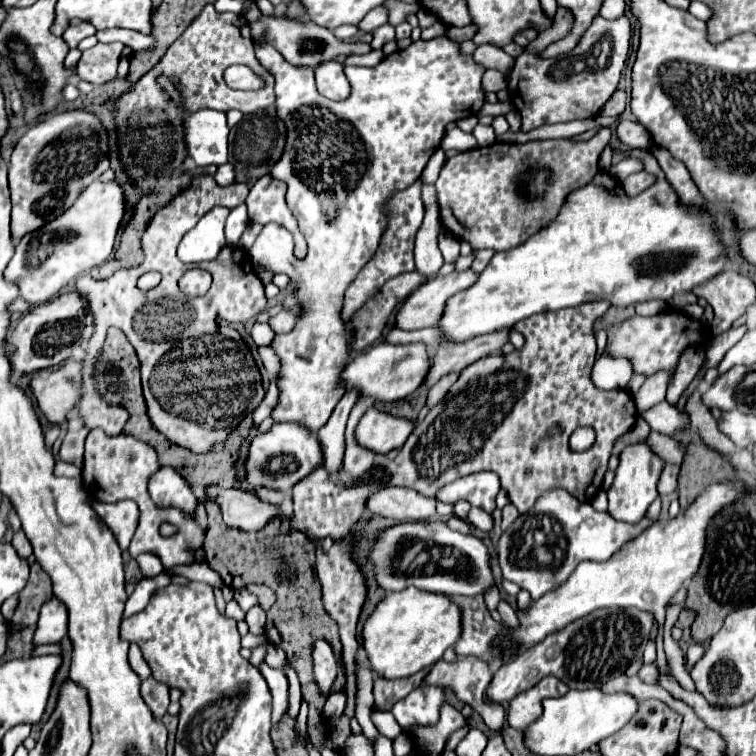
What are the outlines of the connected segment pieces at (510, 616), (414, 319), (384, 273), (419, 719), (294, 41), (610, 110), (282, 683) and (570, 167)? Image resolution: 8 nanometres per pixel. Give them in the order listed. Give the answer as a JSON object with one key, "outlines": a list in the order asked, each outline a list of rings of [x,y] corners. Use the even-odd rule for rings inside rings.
{"outlines":[[[[499,600],[499,606],[497,606],[497,612],[501,614],[501,618],[503,618],[503,622],[507,624],[507,626],[513,626],[513,628],[517,628],[517,616],[515,616],[515,610],[509,606],[509,602],[505,602],[505,600]]],[[[473,270],[467,272],[451,272],[449,276],[437,276],[417,290],[403,302],[397,310],[395,326],[401,330],[421,330],[427,326],[437,326],[445,300],[459,290],[465,290],[475,282],[477,274]]],[[[417,180],[415,184],[411,184],[405,190],[395,192],[387,204],[387,228],[381,234],[381,242],[377,252],[373,254],[373,258],[363,266],[363,270],[359,270],[355,282],[351,282],[345,290],[343,296],[343,306],[341,306],[341,320],[343,324],[349,324],[351,318],[357,314],[357,310],[361,310],[361,306],[375,294],[379,292],[379,288],[389,280],[395,278],[403,272],[411,272],[415,268],[413,264],[413,244],[415,244],[415,234],[421,226],[423,220],[423,200],[421,200],[421,180]]],[[[419,686],[409,696],[393,706],[393,716],[401,722],[403,732],[417,724],[435,724],[439,718],[439,706],[445,702],[443,688],[437,686]]],[[[263,16],[259,22],[255,22],[255,26],[251,26],[251,36],[253,38],[259,38],[263,34],[265,34],[267,42],[271,42],[283,54],[283,58],[293,66],[315,68],[319,62],[325,62],[325,60],[345,58],[349,54],[367,54],[367,52],[371,52],[371,46],[365,44],[365,42],[341,42],[341,40],[335,40],[329,30],[323,30],[321,26],[315,26],[315,22],[299,24],[299,22],[287,20],[283,16],[275,16],[275,18]]],[[[617,89],[602,108],[601,114],[608,117],[620,115],[624,112],[627,101],[628,98],[626,92]]],[[[261,664],[259,670],[265,674],[269,690],[273,694],[273,716],[271,716],[271,720],[273,720],[273,724],[277,724],[289,708],[289,682],[281,670],[275,670],[271,666]]],[[[601,128],[591,140],[575,142],[575,140],[533,140],[525,144],[511,144],[511,142],[495,142],[485,148],[473,148],[467,152],[459,152],[457,156],[449,158],[439,174],[436,182],[440,218],[443,227],[451,232],[457,240],[465,240],[471,244],[473,250],[511,250],[519,244],[523,244],[527,238],[543,230],[553,222],[553,218],[559,214],[559,210],[565,204],[565,198],[569,192],[587,186],[593,176],[599,172],[599,154],[609,144],[611,130]],[[527,168],[551,168],[553,170],[553,188],[545,194],[543,200],[527,200],[521,194],[517,194],[515,178],[525,172]]]]}

